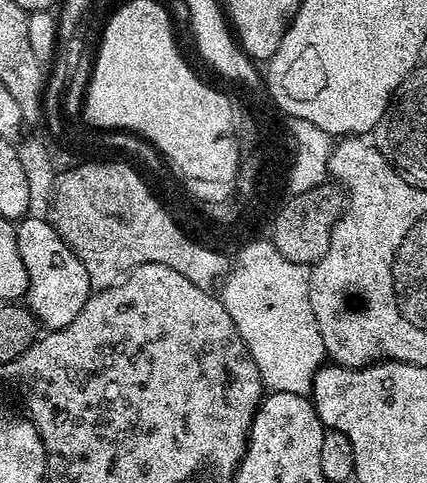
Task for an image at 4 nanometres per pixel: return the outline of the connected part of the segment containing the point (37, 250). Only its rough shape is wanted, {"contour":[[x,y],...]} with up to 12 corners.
{"contour":[[47,217],[19,219],[26,306],[61,330],[94,291]]}

